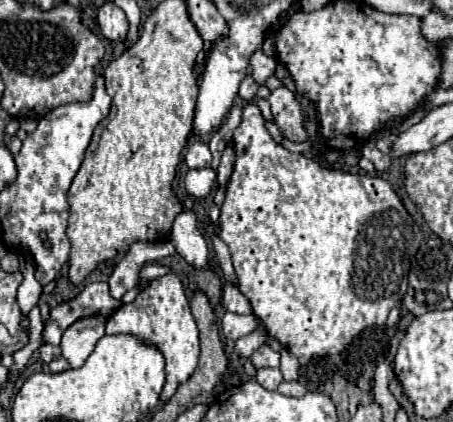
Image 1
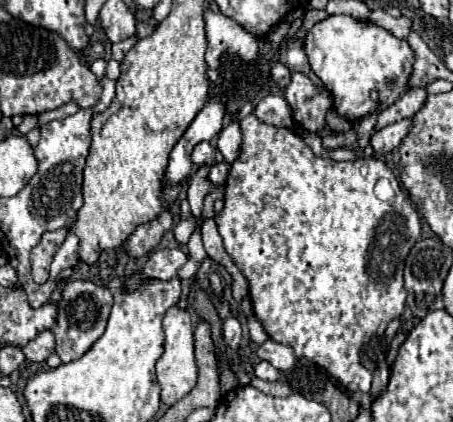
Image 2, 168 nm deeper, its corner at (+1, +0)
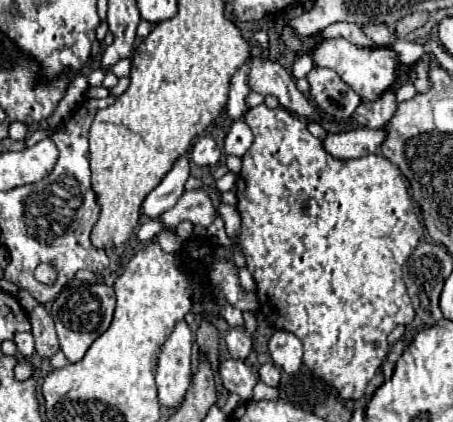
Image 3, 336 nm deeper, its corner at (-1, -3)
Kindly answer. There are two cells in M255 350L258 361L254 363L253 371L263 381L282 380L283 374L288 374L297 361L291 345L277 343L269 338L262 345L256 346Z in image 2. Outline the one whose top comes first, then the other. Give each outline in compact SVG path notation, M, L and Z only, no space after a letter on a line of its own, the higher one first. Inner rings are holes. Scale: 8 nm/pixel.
M269 338L262 345L256 346L255 350L257 352L256 359L268 361L283 374L288 374L297 361L291 345L277 343Z
M256 361L253 371L255 376L263 379L263 381L275 382L283 379L283 373L268 363L268 361Z

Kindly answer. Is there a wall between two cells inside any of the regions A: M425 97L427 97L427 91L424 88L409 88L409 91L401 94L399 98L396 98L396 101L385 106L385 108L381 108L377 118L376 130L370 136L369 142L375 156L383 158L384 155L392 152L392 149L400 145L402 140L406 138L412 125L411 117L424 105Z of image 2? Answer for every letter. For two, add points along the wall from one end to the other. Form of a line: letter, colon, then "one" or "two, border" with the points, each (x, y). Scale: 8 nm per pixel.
A: two, border (410, 118), (391, 122), (376, 130)

